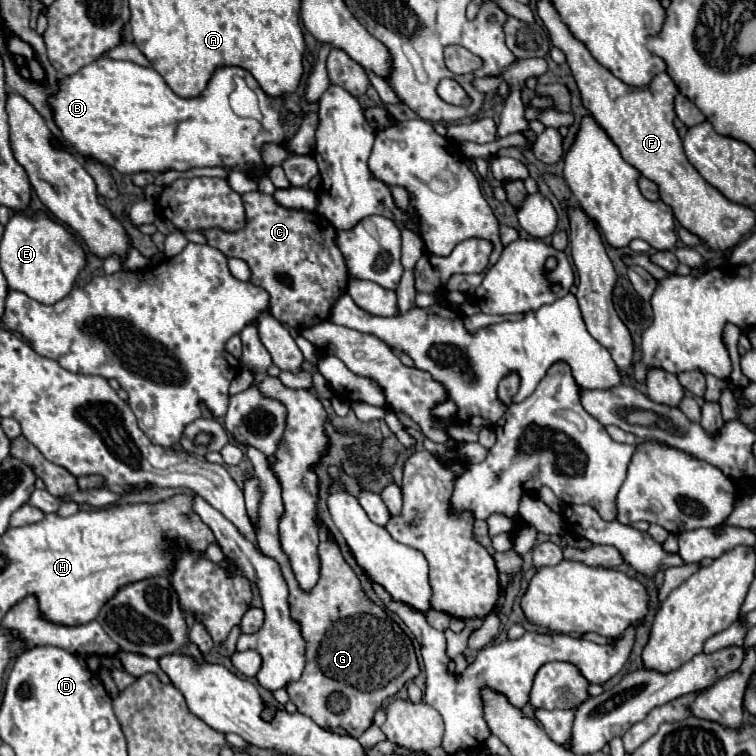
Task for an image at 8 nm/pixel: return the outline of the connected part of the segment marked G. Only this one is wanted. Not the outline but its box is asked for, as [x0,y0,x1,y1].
[247,448,419,736]

